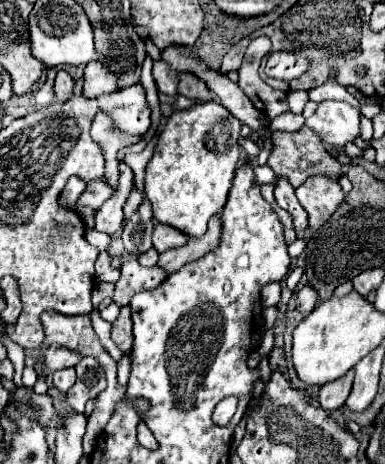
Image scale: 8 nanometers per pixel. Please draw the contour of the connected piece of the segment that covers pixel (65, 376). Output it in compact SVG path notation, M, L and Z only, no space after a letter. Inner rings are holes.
M65 368L65 370L53 372L53 386L61 394L65 394L73 384L75 384L75 368Z

